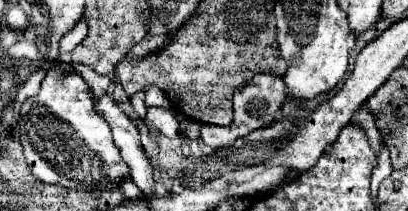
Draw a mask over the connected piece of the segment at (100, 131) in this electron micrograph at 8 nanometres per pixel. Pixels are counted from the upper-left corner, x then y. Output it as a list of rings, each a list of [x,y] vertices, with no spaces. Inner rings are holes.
[[[52,61],[38,95],[24,101],[18,127],[30,171],[44,183],[104,191],[110,189],[112,181],[122,181],[128,175],[128,167],[112,141],[110,125],[96,111],[96,101],[86,79],[70,63]]]

